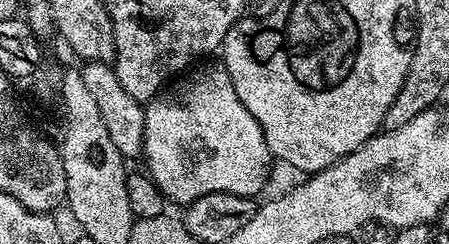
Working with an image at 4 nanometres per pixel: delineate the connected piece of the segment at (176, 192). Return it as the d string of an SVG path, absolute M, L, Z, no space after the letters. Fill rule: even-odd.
M216 68L190 74L146 103L141 155L142 161L147 161L146 173L161 188L164 198L180 204L213 192L247 194L247 186L265 185L273 159L257 120L241 104L229 72Z

